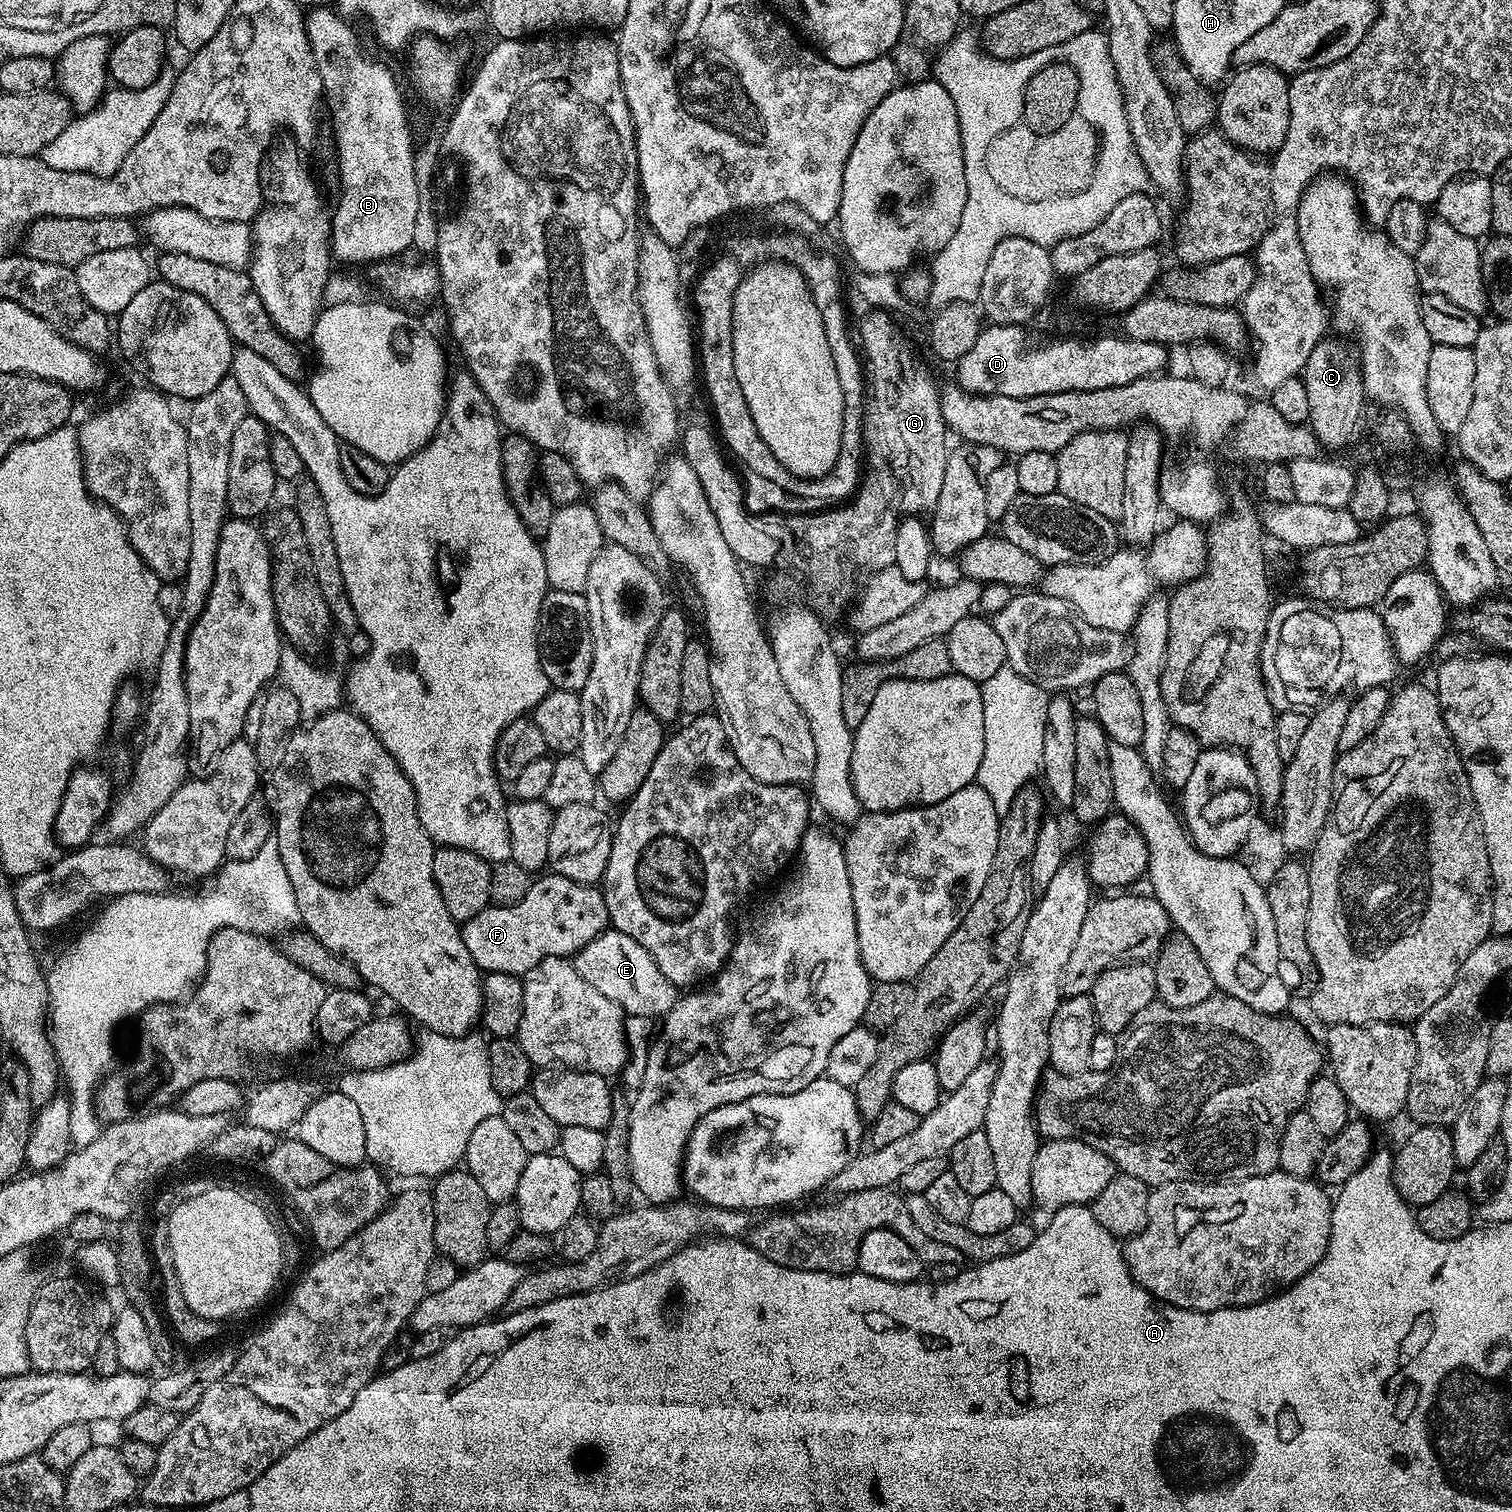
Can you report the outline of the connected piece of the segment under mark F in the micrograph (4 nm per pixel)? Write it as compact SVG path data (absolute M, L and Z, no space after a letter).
M547 875L533 879L530 890L526 890L526 898L522 898L522 902L489 906L482 909L474 918L463 921L462 935L466 942L466 950L470 950L470 958L474 958L481 973L501 972L523 978L535 970L538 962L542 962L546 956L575 957L595 936L609 927L608 907L604 901L604 893L599 887L575 884L565 876Z

